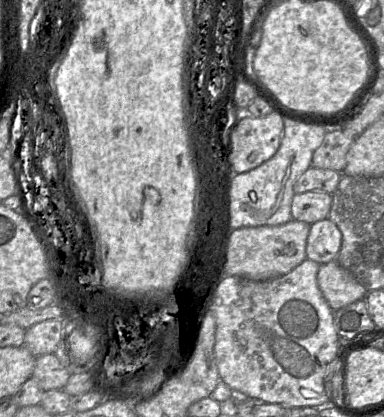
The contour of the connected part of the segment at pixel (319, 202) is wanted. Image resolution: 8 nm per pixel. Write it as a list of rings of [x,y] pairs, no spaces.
[[[306,191],[294,194],[291,214],[294,220],[313,224],[328,218],[332,205],[332,196],[326,192]]]

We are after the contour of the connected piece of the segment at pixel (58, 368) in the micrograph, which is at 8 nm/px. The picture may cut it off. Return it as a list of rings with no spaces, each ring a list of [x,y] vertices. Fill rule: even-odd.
[[[54,354],[36,357],[32,377],[43,391],[63,390],[71,374]]]

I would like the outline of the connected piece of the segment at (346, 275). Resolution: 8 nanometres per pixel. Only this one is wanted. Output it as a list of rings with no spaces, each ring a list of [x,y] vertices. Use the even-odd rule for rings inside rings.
[[[336,260],[320,264],[318,287],[332,311],[337,311],[368,294],[367,289]]]

